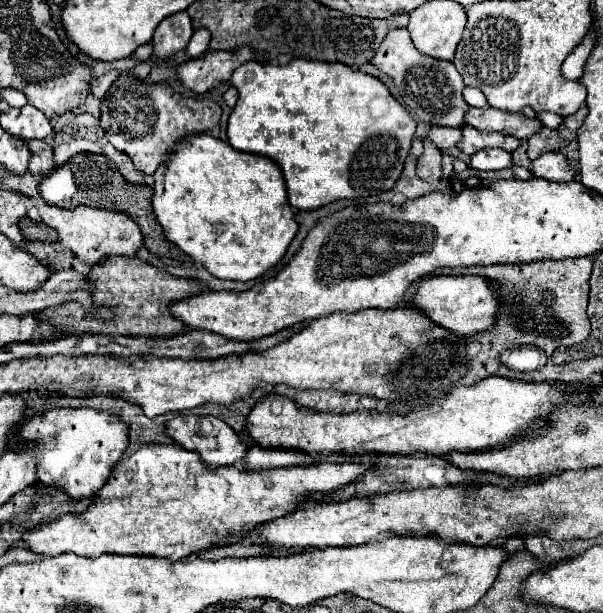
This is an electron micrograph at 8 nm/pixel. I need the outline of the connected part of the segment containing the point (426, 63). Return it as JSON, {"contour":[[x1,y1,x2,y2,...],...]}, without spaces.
{"contour":[[397,28,391,30,385,40,381,42,379,50,371,58,371,64,377,66,381,72,389,74,399,88,399,94,403,98,403,104,423,122,429,126,453,126,461,128,465,124,465,110,467,102,463,100,461,90,465,88,461,74,455,70,451,62,441,62,435,58,429,58,421,54,411,38,407,28]]}

